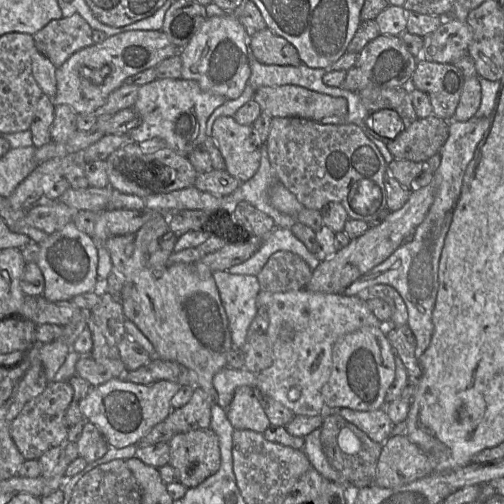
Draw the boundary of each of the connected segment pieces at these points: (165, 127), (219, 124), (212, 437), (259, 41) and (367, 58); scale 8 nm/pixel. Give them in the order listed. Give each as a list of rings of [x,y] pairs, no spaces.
[[[156,79],[139,87],[133,107],[139,117],[139,124],[128,133],[129,141],[140,144],[159,139],[167,148],[187,157],[191,151],[203,144],[207,137],[208,118],[226,100],[221,95],[203,91],[194,80]]]
[[[221,116],[213,124],[212,137],[230,175],[241,183],[255,175],[260,166],[261,146],[256,145],[252,125],[241,125],[232,116]]]
[[[211,428],[176,433],[169,446],[169,464],[179,471],[187,488],[198,486],[221,466],[219,439]]]
[[[267,27],[249,38],[249,49],[263,64],[281,66],[301,64],[297,49]]]
[[[380,34],[359,53],[355,65],[346,73],[341,88],[359,93],[364,89],[394,89],[410,87],[418,58],[405,47],[400,36]]]

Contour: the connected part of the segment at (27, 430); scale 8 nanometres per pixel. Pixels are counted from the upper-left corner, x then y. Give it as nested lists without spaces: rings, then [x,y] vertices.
[[[68,381],[49,382],[44,391],[28,401],[10,425],[10,435],[26,460],[39,458],[49,449],[62,444],[67,438],[65,413],[73,398],[73,388]]]

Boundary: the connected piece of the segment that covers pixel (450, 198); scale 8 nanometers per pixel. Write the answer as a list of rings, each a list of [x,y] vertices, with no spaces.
[[[473,117],[464,122],[449,121],[449,136],[439,151],[440,166],[433,177],[434,201],[424,220],[415,229],[413,239],[401,244],[386,260],[359,277],[342,293],[346,296],[363,296],[368,288],[377,284],[387,284],[396,289],[407,308],[407,326],[416,339],[415,357],[418,361],[429,346],[434,332],[432,313],[438,291],[439,261],[454,208],[460,196],[463,176],[489,126],[490,117]]]

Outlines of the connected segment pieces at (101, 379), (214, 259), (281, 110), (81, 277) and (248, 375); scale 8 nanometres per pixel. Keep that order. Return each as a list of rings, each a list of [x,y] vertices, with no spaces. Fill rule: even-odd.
[[[81,355],[75,366],[76,375],[88,381],[92,387],[123,377],[126,372],[120,358],[95,360],[90,355]]]
[[[252,238],[248,242],[227,243],[220,250],[204,255],[200,262],[212,272],[225,271],[248,260],[260,247],[262,239]]]
[[[297,85],[264,86],[253,99],[270,117],[300,117],[320,121],[347,113],[345,98],[334,98]]]
[[[72,222],[38,244],[40,252],[36,263],[44,277],[43,297],[51,302],[70,301],[76,295],[98,290],[98,242],[79,231]]]
[[[226,366],[213,377],[213,385],[216,390],[216,402],[227,409],[232,401],[235,390],[240,386],[255,387],[257,374],[245,368],[233,369]]]

